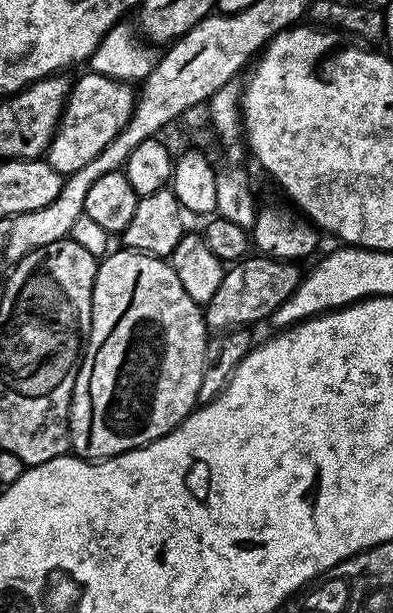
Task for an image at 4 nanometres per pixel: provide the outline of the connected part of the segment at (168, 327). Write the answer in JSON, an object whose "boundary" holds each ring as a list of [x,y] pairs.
{"boundary":[[[119,247],[119,250],[108,252],[99,261],[99,270],[95,276],[93,299],[91,300],[91,333],[87,336],[85,352],[79,363],[77,383],[71,392],[71,449],[74,456],[88,461],[105,461],[127,453],[131,449],[140,449],[142,445],[161,439],[169,431],[173,431],[196,408],[199,401],[201,375],[205,371],[205,347],[209,340],[207,318],[204,310],[193,299],[189,299],[185,287],[181,287],[181,279],[177,279],[177,271],[173,271],[170,260],[152,257],[150,253],[136,253],[134,249]]]}

